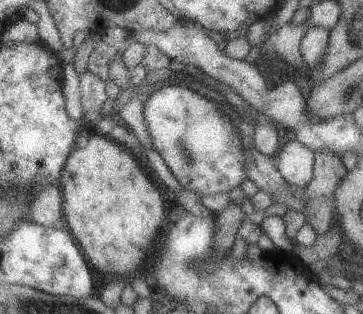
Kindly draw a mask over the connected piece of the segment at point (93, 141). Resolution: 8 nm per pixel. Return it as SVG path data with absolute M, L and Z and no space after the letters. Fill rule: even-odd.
M106 133L93 134L76 145L67 157L57 186L62 196L67 230L80 246L89 264L99 272L115 272L117 276L133 274L141 268L145 252L163 222L163 196L151 178L143 172L139 158Z

